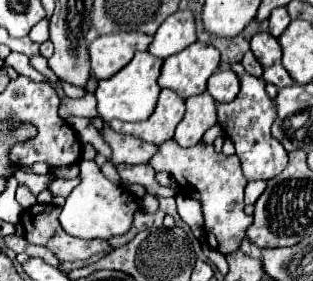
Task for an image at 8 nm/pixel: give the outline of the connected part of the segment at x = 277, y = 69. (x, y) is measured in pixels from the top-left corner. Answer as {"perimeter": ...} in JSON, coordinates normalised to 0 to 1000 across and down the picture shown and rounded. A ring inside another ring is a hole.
{"perimeter":[[[875,224],[869,238],[843,246],[837,281],[843,281],[850,295],[875,295],[875,302],[895,310],[895,317],[939,302],[939,281],[920,267],[920,253],[901,238],[901,224]]]}

